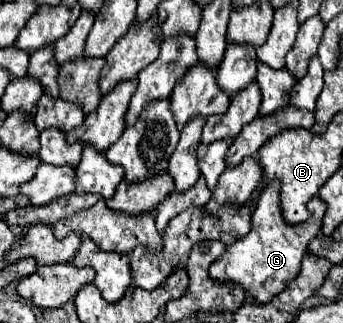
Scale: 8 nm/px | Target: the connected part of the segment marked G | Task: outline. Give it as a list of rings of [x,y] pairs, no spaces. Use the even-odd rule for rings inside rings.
[[[269,181],[265,189],[259,195],[257,207],[253,211],[251,231],[243,237],[239,237],[235,243],[227,245],[223,255],[211,265],[209,273],[215,281],[231,281],[235,285],[241,285],[249,297],[253,297],[257,303],[267,303],[267,299],[275,297],[279,291],[283,291],[285,283],[295,279],[301,269],[301,259],[307,253],[309,241],[319,235],[323,215],[325,215],[325,201],[319,197],[313,197],[309,201],[309,219],[297,225],[289,225],[283,219],[281,205],[279,205],[279,181]]]

